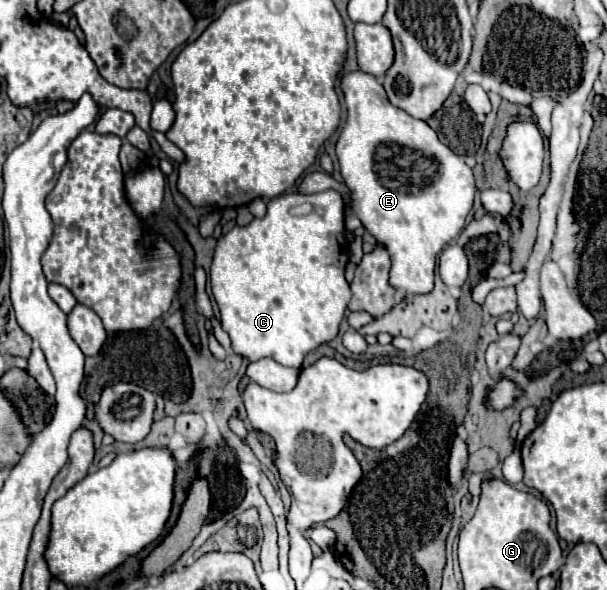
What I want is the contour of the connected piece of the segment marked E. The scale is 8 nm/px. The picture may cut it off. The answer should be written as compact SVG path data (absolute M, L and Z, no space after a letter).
M362 71L348 73L342 77L342 91L346 99L348 117L336 143L336 155L340 161L340 173L344 177L344 183L352 193L354 213L362 221L362 225L376 237L376 241L388 247L392 255L390 285L396 287L400 295L428 293L434 287L432 277L436 257L450 241L460 235L466 215L472 209L476 191L472 169L464 163L460 155L456 155L438 139L436 131L426 121L414 119L402 109L394 107L388 101L384 87L376 81L374 75Z

